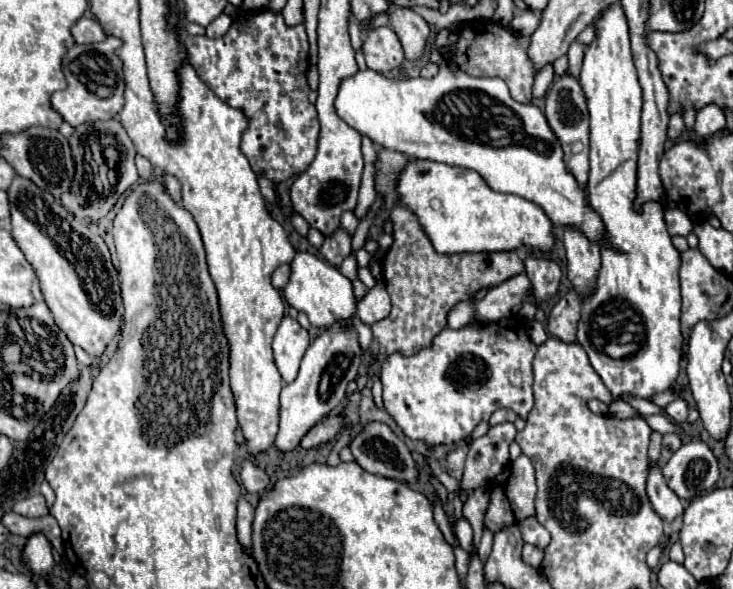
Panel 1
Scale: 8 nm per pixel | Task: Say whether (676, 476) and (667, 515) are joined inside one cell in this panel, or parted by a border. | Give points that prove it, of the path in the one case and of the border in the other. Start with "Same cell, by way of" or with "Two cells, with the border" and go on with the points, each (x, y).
Two cells, with the border (662, 466), (662, 473), (668, 482), (668, 487), (684, 502)

